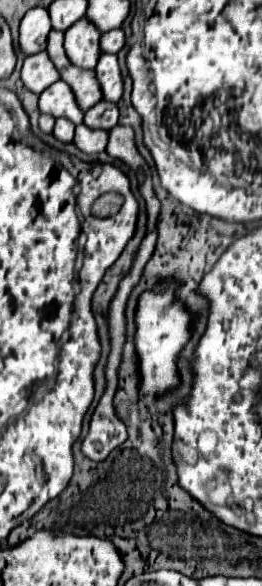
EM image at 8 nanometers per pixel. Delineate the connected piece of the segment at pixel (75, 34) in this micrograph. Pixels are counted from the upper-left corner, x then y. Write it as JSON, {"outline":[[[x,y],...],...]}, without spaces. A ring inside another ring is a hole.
{"outline":[[[80,18],[66,30],[64,48],[72,64],[80,68],[96,68],[100,50],[100,30],[86,18]]]}

